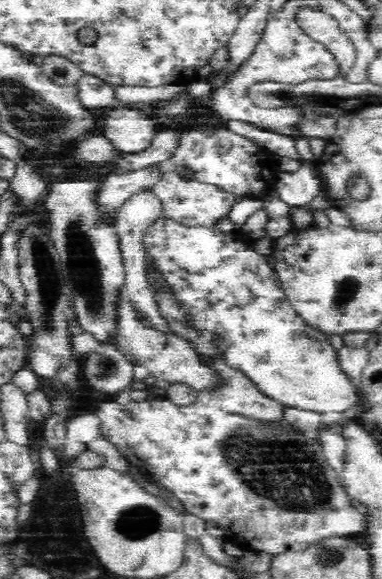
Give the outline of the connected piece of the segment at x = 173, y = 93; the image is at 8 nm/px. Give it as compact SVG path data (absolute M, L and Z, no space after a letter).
M163 85L161 87L115 87L118 104L136 106L154 105L163 101L173 101L184 95L186 88L178 85Z

